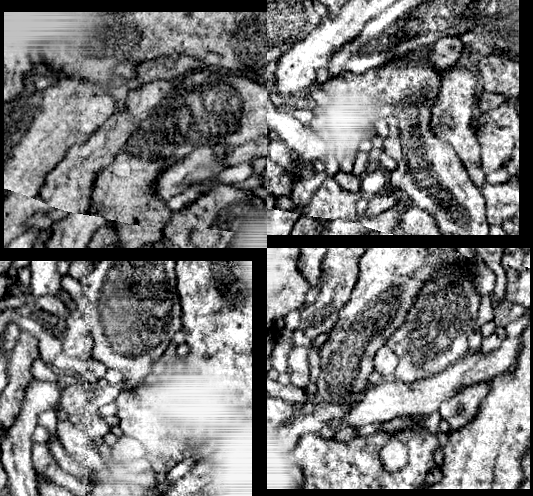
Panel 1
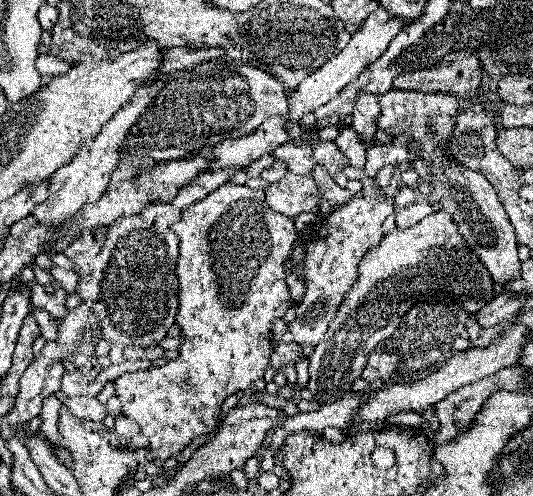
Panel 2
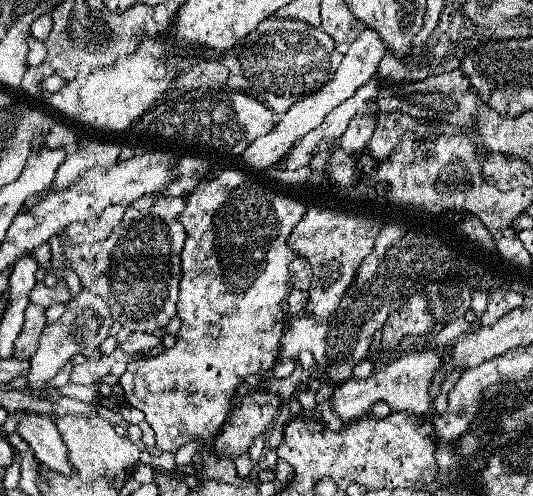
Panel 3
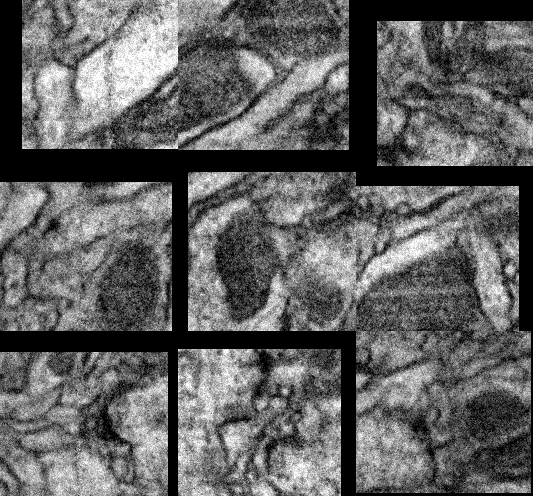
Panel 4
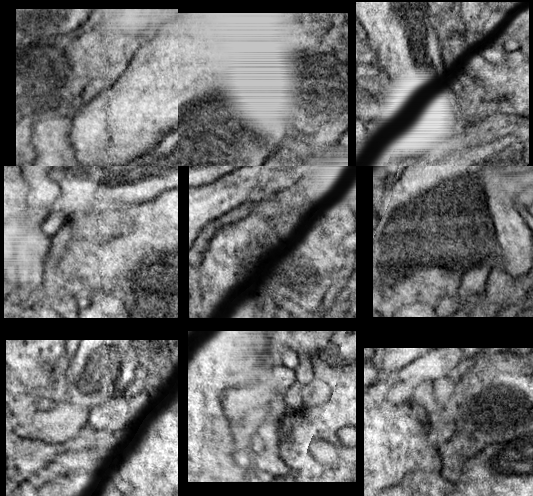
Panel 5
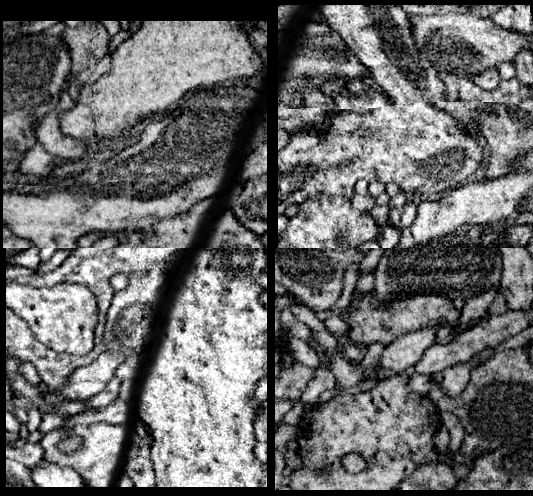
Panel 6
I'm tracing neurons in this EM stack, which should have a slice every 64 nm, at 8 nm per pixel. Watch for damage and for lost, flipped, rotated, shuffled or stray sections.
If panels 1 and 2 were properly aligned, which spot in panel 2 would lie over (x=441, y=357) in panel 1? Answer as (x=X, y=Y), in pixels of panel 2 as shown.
(x=431, y=361)

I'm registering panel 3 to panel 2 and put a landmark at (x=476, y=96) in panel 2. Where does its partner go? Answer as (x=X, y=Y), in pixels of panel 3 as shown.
(x=469, y=114)

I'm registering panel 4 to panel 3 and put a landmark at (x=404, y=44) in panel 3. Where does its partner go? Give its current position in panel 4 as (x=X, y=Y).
(x=431, y=49)

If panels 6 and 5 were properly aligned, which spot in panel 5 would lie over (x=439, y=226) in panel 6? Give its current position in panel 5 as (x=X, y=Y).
(x=427, y=177)

